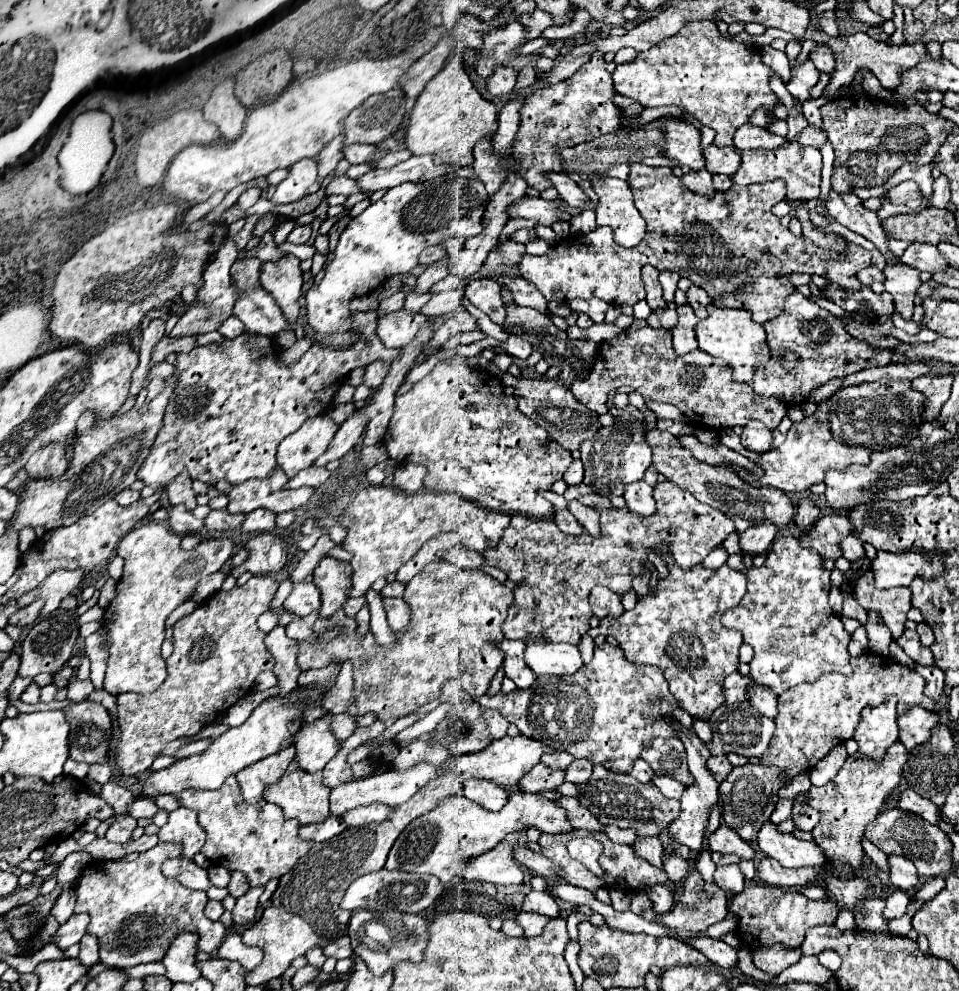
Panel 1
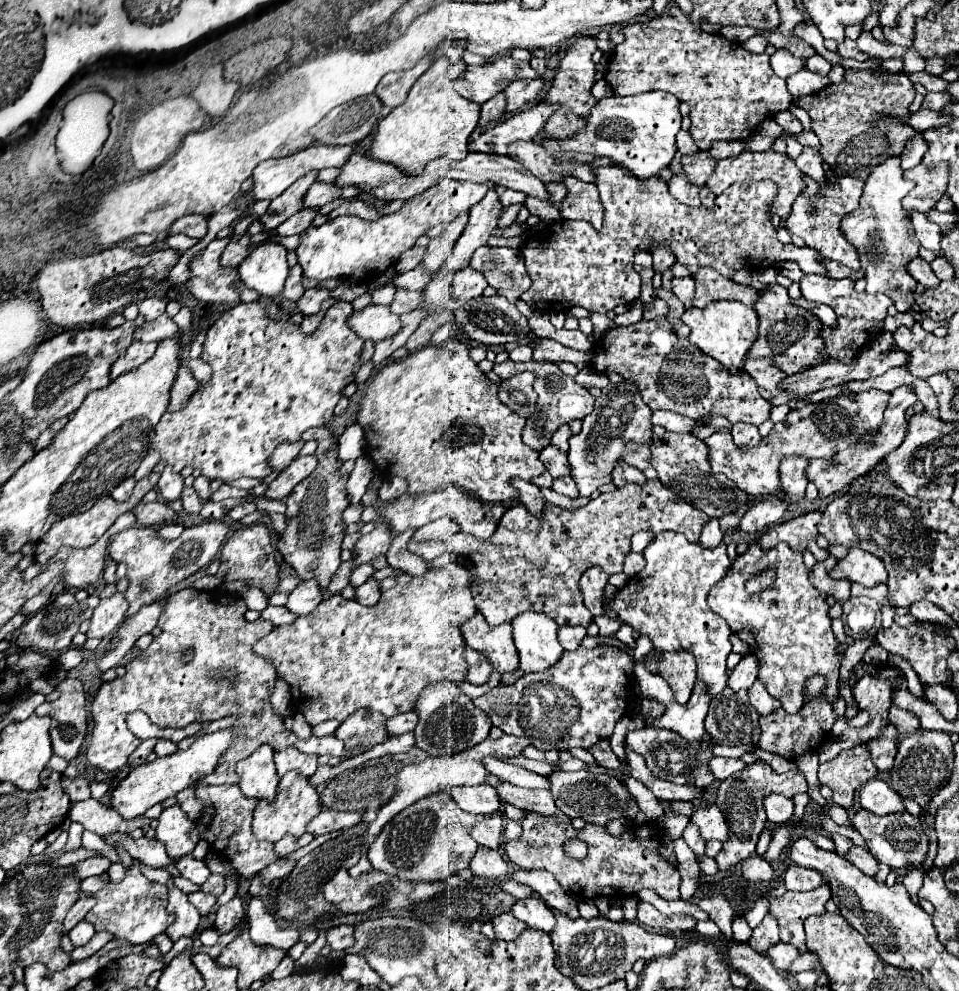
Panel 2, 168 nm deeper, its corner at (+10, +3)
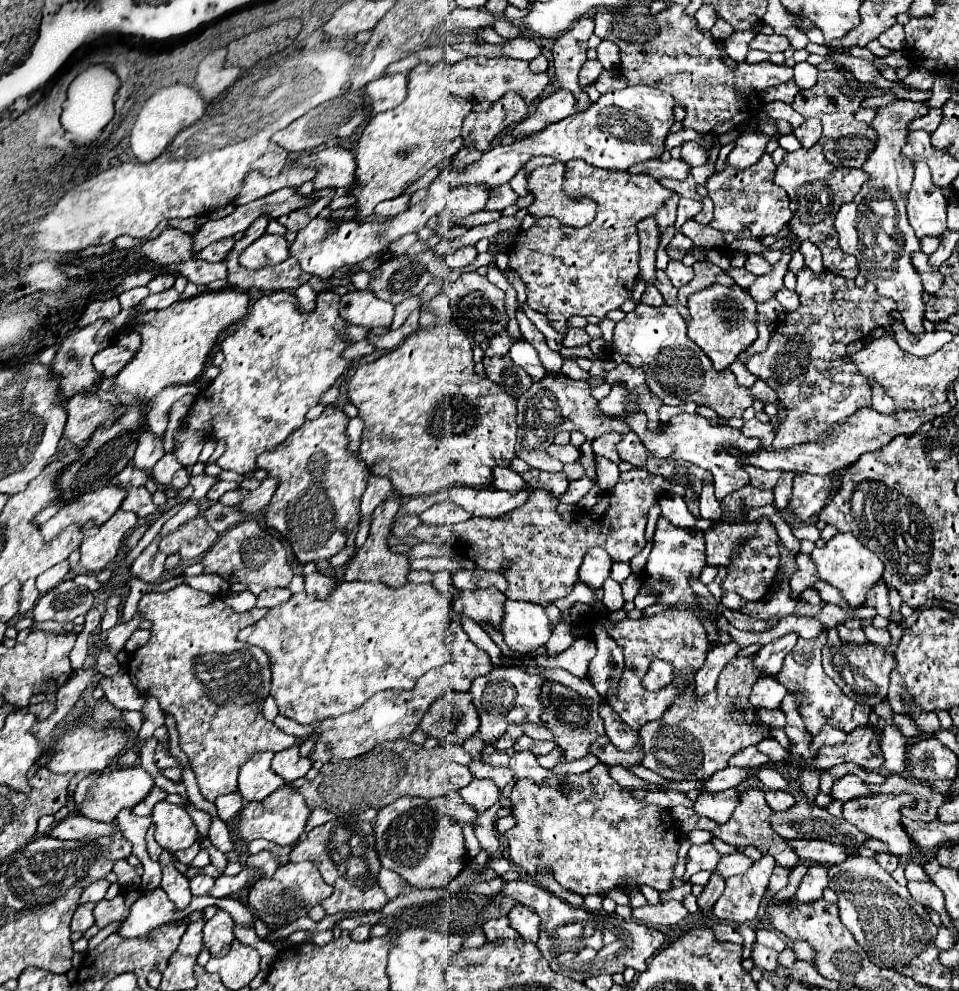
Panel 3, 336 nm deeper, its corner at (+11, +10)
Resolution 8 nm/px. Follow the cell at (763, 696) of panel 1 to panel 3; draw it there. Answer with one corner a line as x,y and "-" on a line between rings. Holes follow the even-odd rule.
762,676
750,694
750,704
754,708
778,708
786,696
786,688
774,676

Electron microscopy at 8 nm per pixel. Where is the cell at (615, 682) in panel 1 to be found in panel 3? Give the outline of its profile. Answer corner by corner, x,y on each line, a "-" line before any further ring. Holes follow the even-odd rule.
508,666
508,668
494,668
490,674
480,676
474,680
470,694
474,696
474,706
480,716
480,728
478,736
486,746
492,746
498,742
498,738
506,732
508,724
522,724
522,722
534,722
540,724
540,684
550,682
548,678
528,674
520,668

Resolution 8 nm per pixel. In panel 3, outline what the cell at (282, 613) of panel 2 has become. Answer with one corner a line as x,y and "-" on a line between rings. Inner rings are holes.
266,588
264,592
260,592
256,598
256,608
274,608
278,604
288,602
292,596
292,592
288,588

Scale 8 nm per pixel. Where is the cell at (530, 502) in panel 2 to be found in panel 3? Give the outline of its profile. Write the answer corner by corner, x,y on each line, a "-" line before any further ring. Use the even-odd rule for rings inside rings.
496,466
492,470
492,476
494,476
494,482
492,482
494,490
516,492
516,490
520,490
520,486
524,486
524,480
516,472
506,468
506,466

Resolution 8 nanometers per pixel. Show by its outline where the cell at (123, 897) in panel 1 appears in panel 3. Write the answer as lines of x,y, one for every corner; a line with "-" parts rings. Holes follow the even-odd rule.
118,894
114,900
100,900
94,908
94,918
100,928
114,920
124,920
128,918
130,908
124,904
124,894

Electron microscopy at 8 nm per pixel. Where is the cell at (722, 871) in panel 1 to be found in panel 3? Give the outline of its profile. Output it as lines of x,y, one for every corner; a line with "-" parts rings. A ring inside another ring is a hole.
708,842
708,844
698,844
698,846
690,846
688,850
688,862
686,862
686,872
682,876
682,882
690,882
690,876
700,872
700,870
714,870
716,864
720,860
720,854
716,852
716,848

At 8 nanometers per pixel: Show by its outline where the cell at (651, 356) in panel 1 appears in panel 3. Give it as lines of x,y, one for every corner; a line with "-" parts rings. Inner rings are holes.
640,302
634,312
626,314
626,318
616,324
614,346
630,366
646,372
652,394
664,404
678,406
696,402
698,406
712,408
722,418
740,418
754,402
750,390
740,388
730,370
716,372
712,368
708,356
686,336
686,322
672,306
648,306

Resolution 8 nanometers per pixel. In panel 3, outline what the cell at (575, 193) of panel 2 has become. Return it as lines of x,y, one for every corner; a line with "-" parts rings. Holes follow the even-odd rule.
554,162
552,166
540,166
528,176
528,192
534,196
534,202
526,208
526,212
532,218
558,218
564,226
574,226
580,228
594,220
596,214
596,204
592,200
568,200
562,192
562,176
564,176
564,164

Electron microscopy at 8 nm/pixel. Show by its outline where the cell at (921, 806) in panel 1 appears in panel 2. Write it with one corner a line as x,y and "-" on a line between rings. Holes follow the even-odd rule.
873,779
865,783
865,787
861,787
859,791
859,799
863,809
869,809
877,815
907,811
903,797
897,795
897,791
893,791
893,787
881,779

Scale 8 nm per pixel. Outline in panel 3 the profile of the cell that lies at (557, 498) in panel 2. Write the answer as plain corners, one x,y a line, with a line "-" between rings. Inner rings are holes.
528,470
528,472
520,473
520,476
522,476
526,482
530,482
530,484
534,484
534,486
546,490
546,492
552,492
556,498
558,498
560,492
564,492
564,490
568,488
568,484
570,484
570,476
564,474
564,472

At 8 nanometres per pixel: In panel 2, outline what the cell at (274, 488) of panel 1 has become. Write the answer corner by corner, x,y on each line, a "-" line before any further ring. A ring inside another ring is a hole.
223,483
223,485
221,485
221,487
211,495
211,501
223,501
223,499
227,499
227,497
247,497
247,495
249,495
247,491

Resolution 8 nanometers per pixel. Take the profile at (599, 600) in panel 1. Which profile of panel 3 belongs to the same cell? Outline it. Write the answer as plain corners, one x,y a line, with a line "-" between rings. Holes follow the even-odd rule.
590,548
580,564
580,578
592,588
602,588
602,582
610,576
610,566
612,560
604,548

